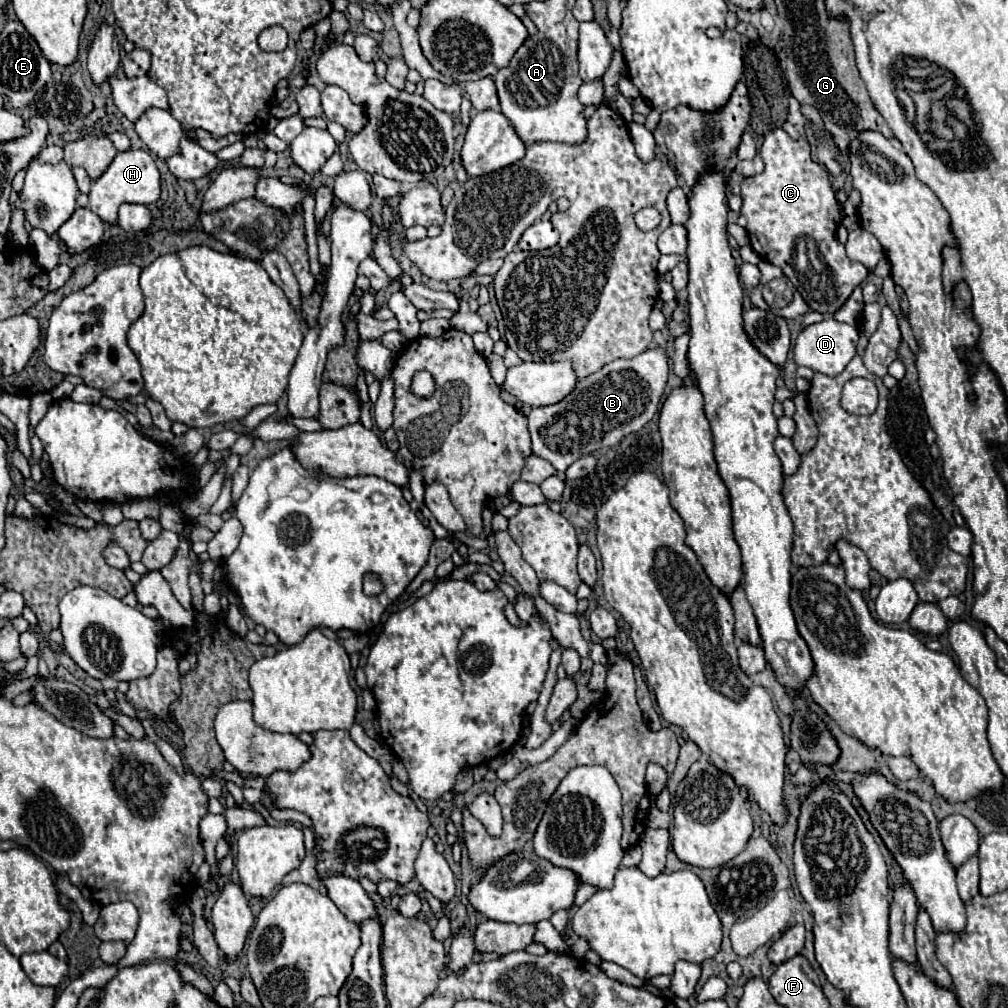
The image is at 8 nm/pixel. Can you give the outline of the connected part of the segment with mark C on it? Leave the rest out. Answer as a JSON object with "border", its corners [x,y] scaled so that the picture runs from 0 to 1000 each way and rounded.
{"border":[[[768,128],[758,136],[758,144],[754,148],[758,158],[758,170],[748,176],[740,176],[736,182],[736,213],[742,217],[740,229],[744,235],[746,247],[762,261],[774,265],[782,279],[792,287],[796,297],[802,301],[802,309],[812,309],[815,313],[827,313],[845,293],[847,285],[851,285],[861,267],[855,261],[841,257],[837,243],[829,237],[829,227],[835,219],[833,201],[823,186],[821,172],[817,166],[804,158],[804,142],[800,138],[784,138],[778,128]]]}

